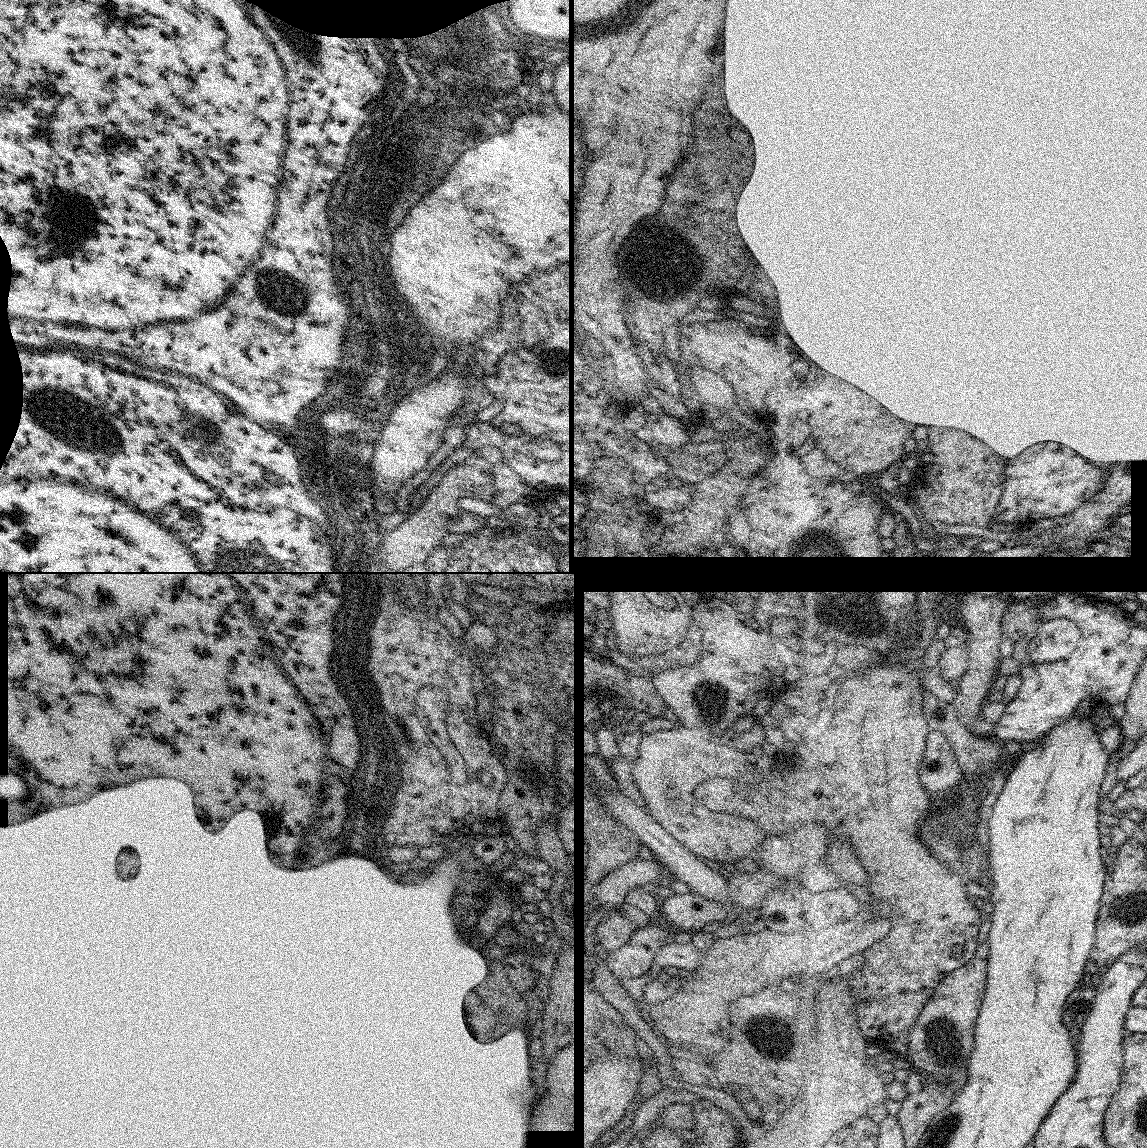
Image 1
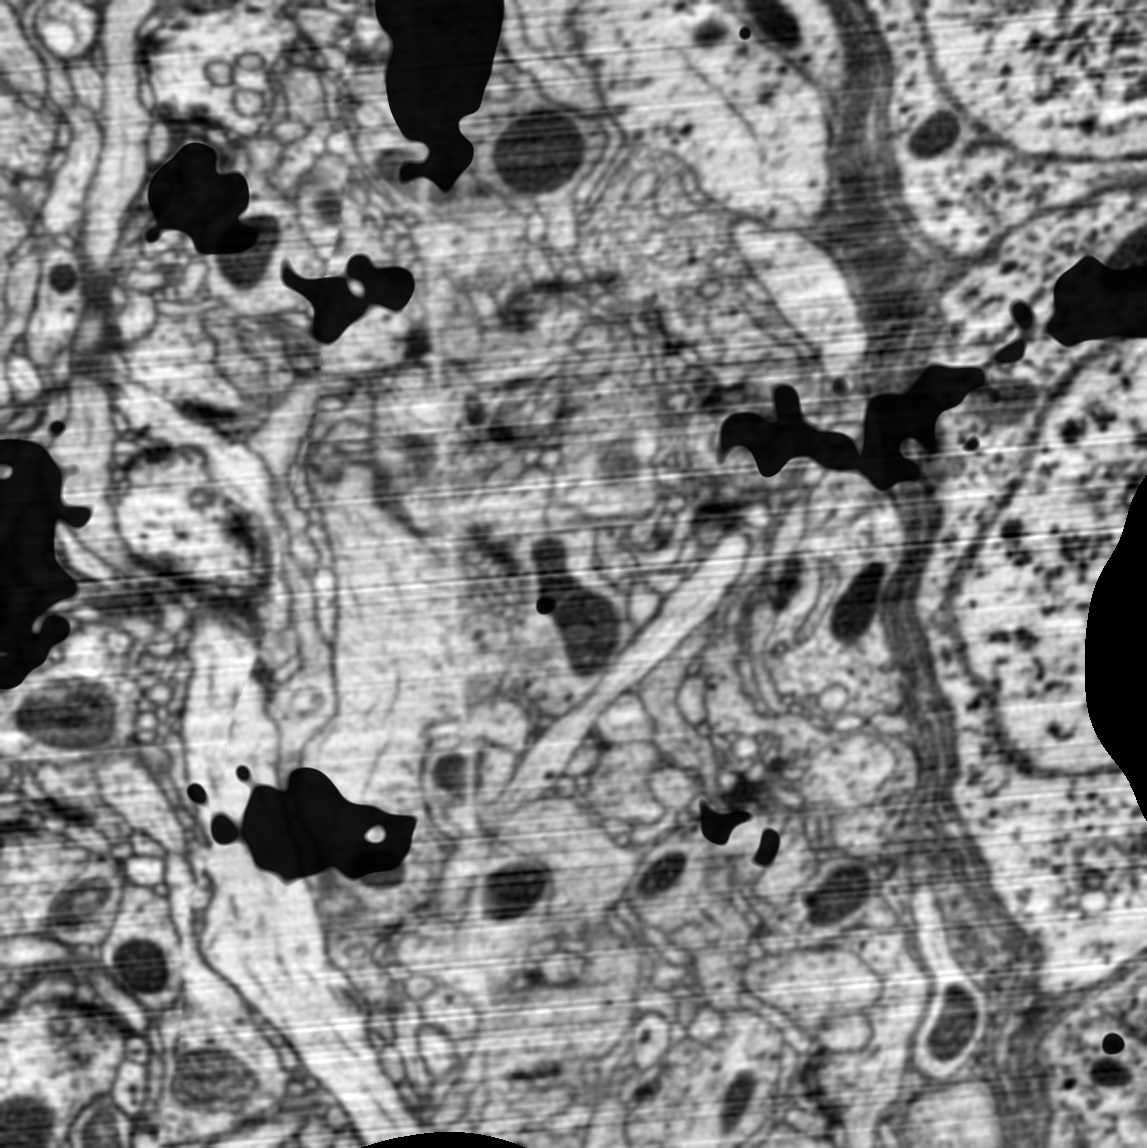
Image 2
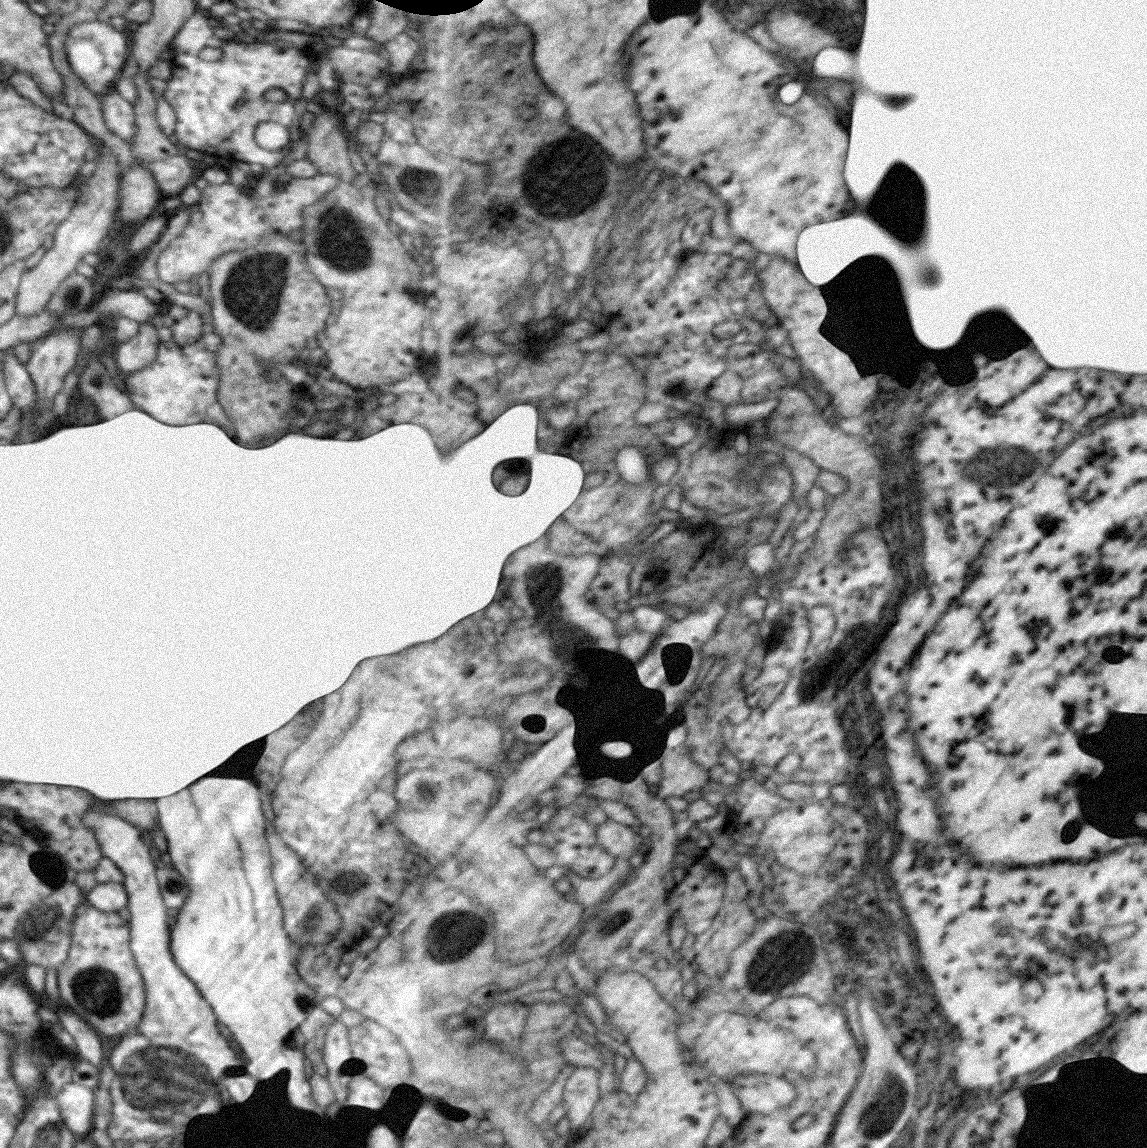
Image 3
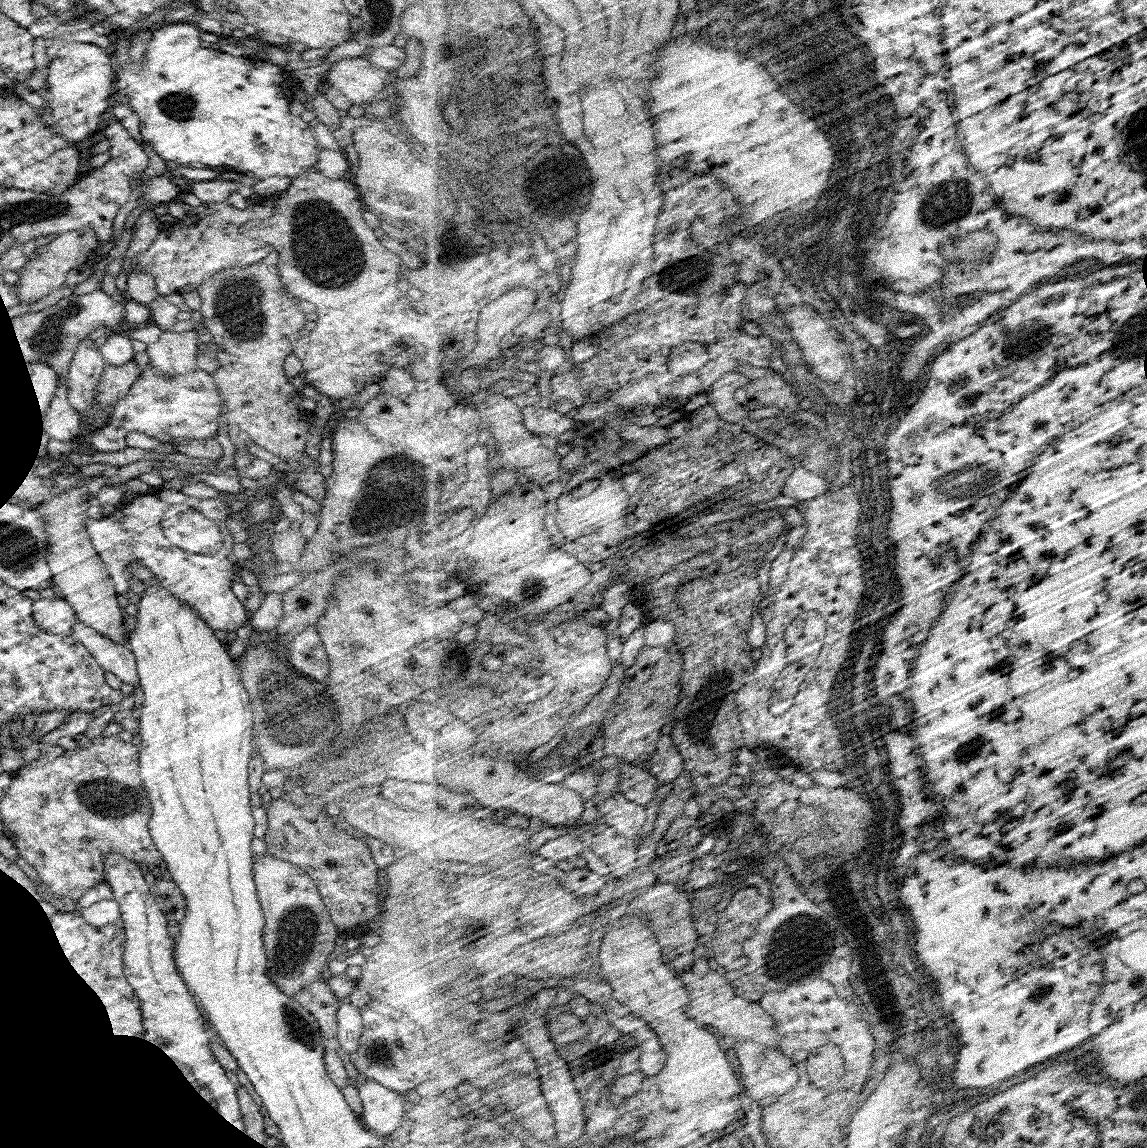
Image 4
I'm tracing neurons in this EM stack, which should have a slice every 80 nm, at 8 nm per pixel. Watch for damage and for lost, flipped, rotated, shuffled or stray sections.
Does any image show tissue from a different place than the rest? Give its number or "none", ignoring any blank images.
none

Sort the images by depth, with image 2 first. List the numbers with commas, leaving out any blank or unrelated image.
2, 3, 1, 4

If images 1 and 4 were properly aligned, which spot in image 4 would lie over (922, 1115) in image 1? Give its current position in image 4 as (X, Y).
(318, 1006)

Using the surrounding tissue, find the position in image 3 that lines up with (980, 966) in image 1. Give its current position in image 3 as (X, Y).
(274, 846)

